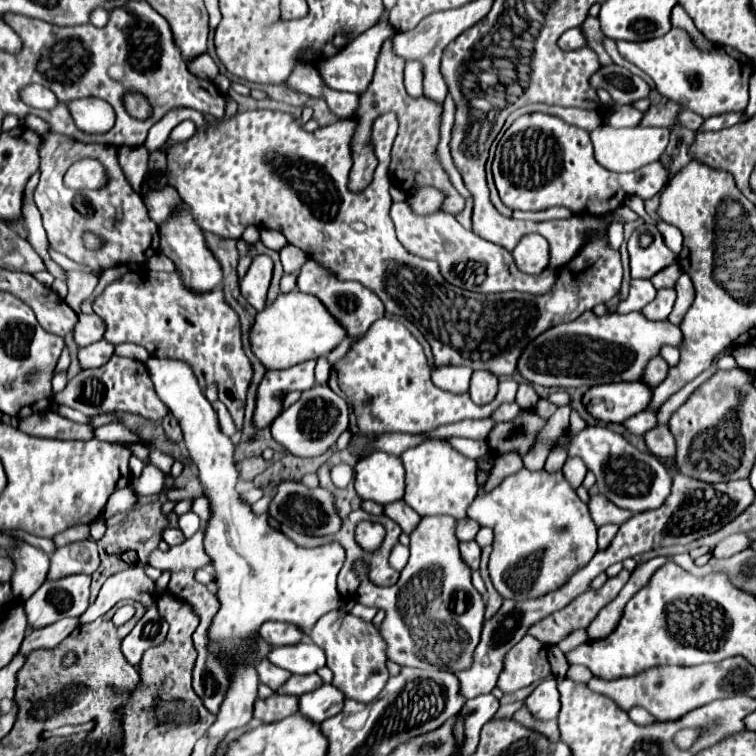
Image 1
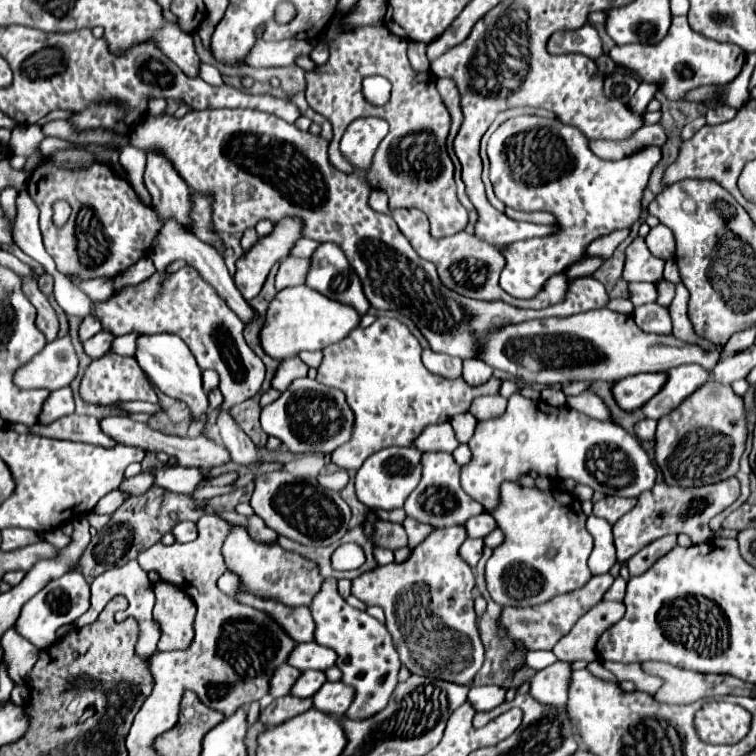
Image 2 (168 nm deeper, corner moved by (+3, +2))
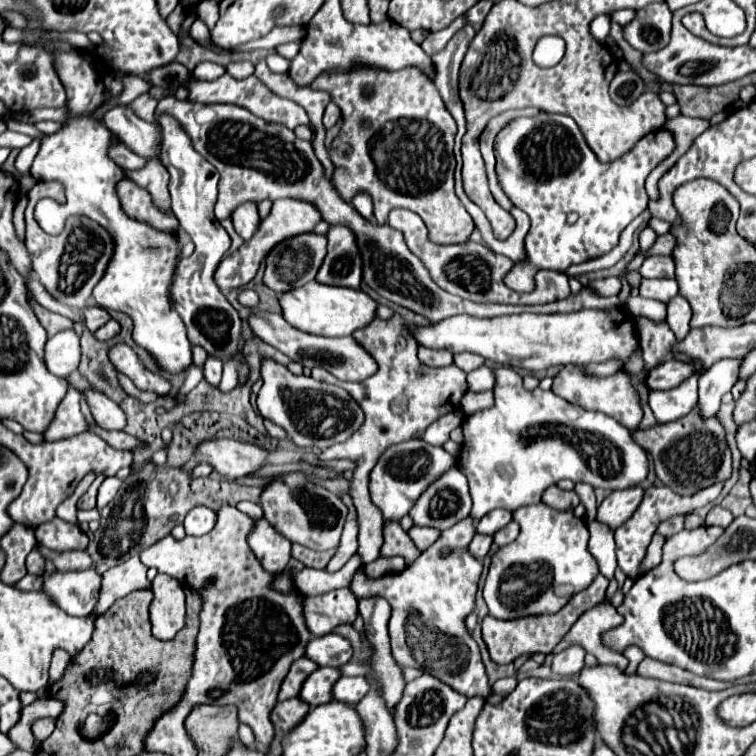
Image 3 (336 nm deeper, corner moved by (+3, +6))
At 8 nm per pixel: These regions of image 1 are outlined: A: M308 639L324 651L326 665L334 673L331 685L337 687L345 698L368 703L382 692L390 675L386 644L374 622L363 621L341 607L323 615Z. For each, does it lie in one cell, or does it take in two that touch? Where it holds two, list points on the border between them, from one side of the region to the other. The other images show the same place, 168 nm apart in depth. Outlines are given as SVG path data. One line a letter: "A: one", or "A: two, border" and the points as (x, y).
A: one

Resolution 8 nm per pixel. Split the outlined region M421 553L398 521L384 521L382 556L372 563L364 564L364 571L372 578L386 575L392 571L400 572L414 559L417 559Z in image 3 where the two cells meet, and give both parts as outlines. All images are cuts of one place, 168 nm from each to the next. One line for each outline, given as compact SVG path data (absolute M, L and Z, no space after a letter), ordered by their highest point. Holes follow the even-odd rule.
M384 521L384 548L382 556L402 556L405 557L408 564L411 564L421 553L420 550L416 549L413 541L409 538L408 532L403 530L398 521Z
M380 556L375 561L372 561L372 563L364 564L363 566L365 573L368 573L372 578L376 578L391 573L392 571L400 572L405 566L408 566L408 562L402 556Z

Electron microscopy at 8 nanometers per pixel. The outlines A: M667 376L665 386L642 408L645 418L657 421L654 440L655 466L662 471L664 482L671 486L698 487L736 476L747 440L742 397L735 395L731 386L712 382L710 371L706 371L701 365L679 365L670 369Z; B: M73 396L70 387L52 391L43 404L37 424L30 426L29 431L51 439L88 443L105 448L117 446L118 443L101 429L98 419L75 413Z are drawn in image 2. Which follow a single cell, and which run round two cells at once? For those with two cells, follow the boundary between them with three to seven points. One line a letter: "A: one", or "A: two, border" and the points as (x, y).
A: two, border (709, 380), (697, 388), (671, 412), (665, 414), (657, 421)
B: two, border (74, 412), (61, 416), (49, 424), (40, 424), (38, 421)

